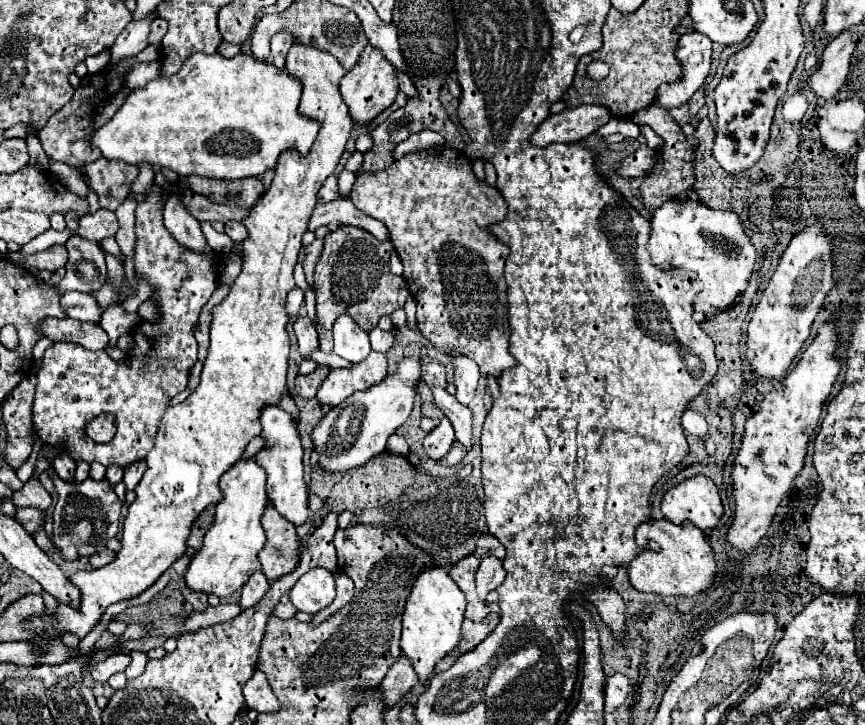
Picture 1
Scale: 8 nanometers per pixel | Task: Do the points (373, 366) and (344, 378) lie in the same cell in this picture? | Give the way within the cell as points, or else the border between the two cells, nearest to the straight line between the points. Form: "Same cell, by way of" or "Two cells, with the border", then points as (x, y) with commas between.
Same cell, by way of (358, 374)

